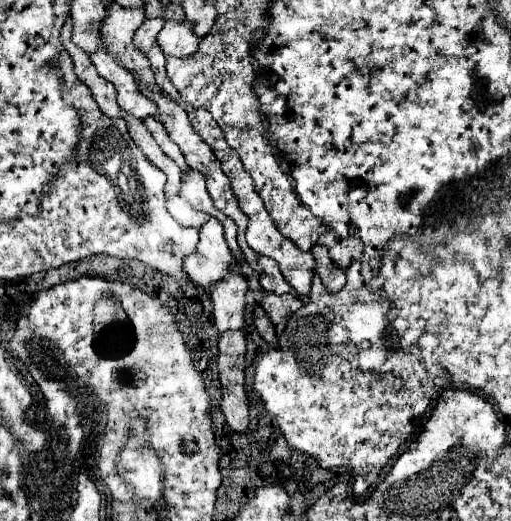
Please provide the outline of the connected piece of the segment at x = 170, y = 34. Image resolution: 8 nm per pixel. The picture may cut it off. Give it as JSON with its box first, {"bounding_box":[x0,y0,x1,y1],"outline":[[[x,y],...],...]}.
{"bounding_box":[157,19,199,57],"outline":[[[183,19],[183,21],[167,21],[157,35],[157,43],[163,49],[165,55],[175,55],[175,57],[189,57],[191,53],[197,51],[199,45],[199,35],[193,31],[195,23]]]}

